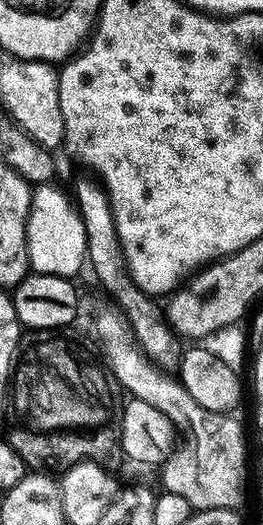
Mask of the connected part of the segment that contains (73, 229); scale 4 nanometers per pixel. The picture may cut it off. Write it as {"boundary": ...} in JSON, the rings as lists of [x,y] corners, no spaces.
{"boundary":[[[51,182],[39,184],[32,192],[32,208],[28,214],[28,262],[31,270],[37,275],[62,275],[76,277],[86,263],[88,241],[84,222],[71,198],[64,196],[60,187],[52,187]]]}

